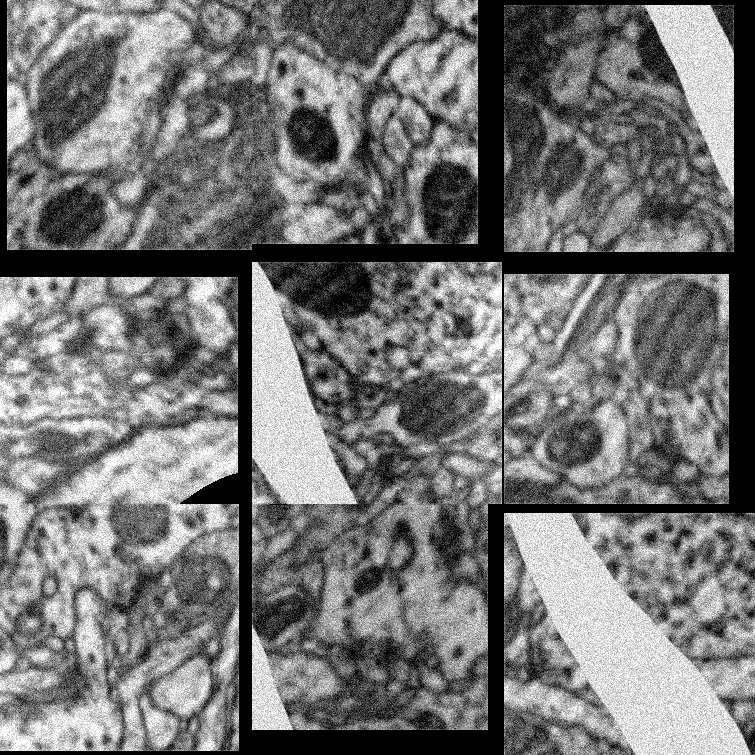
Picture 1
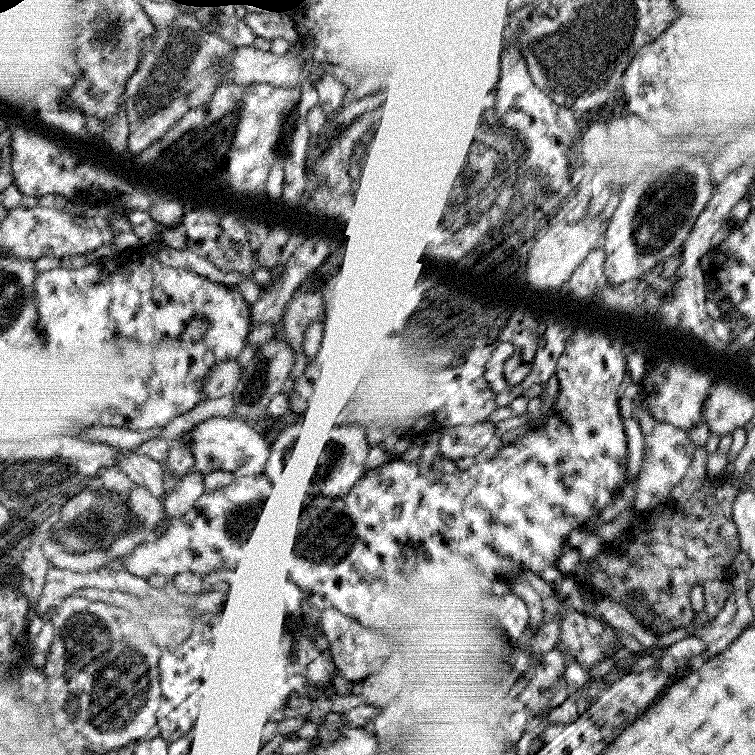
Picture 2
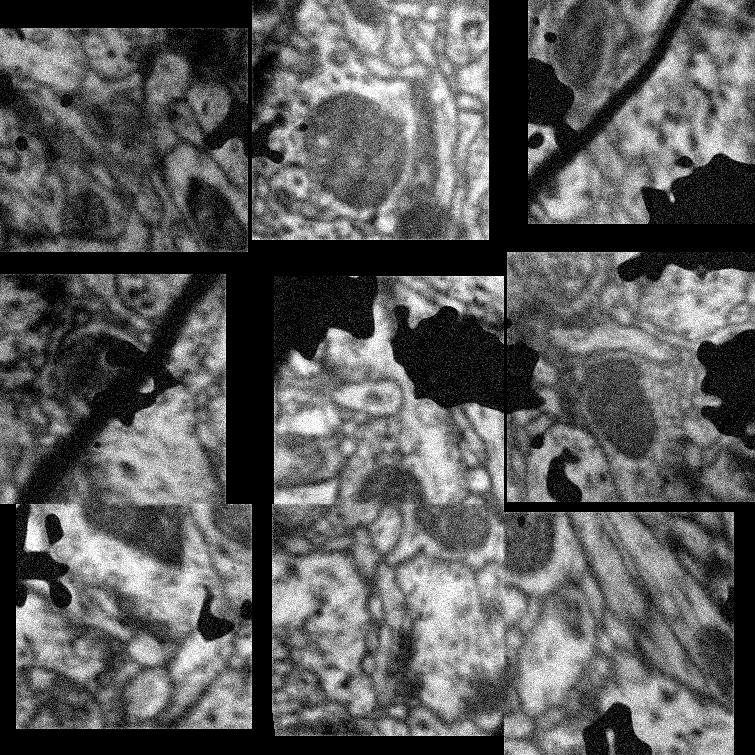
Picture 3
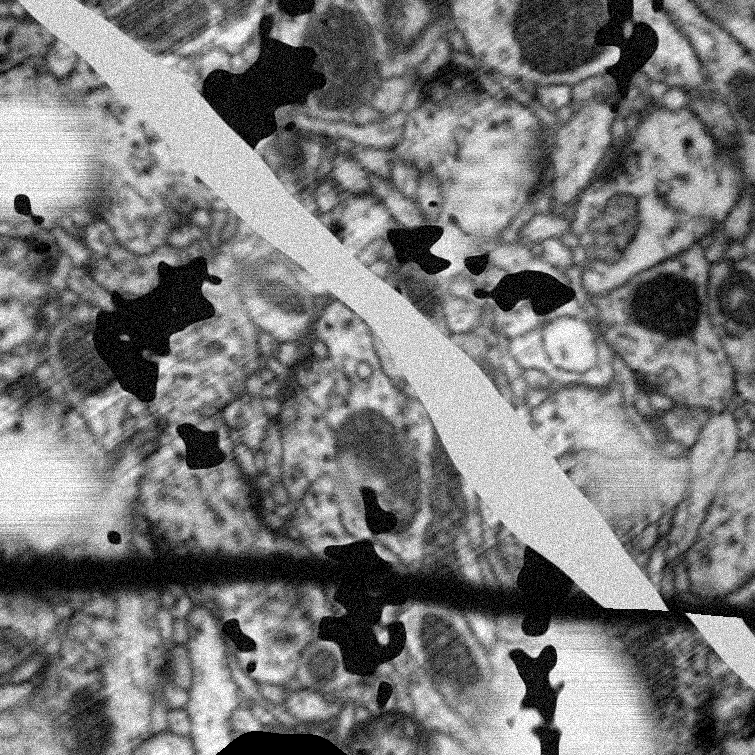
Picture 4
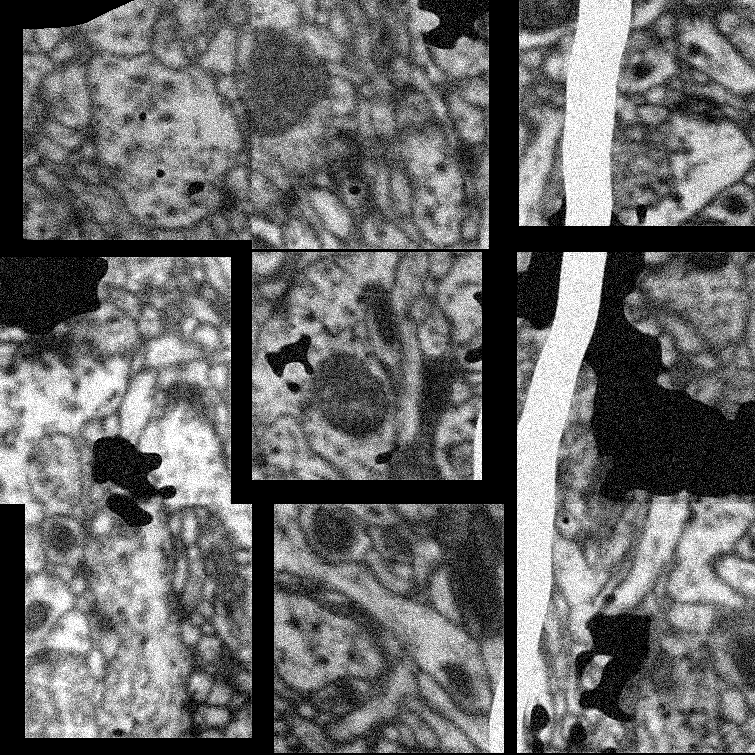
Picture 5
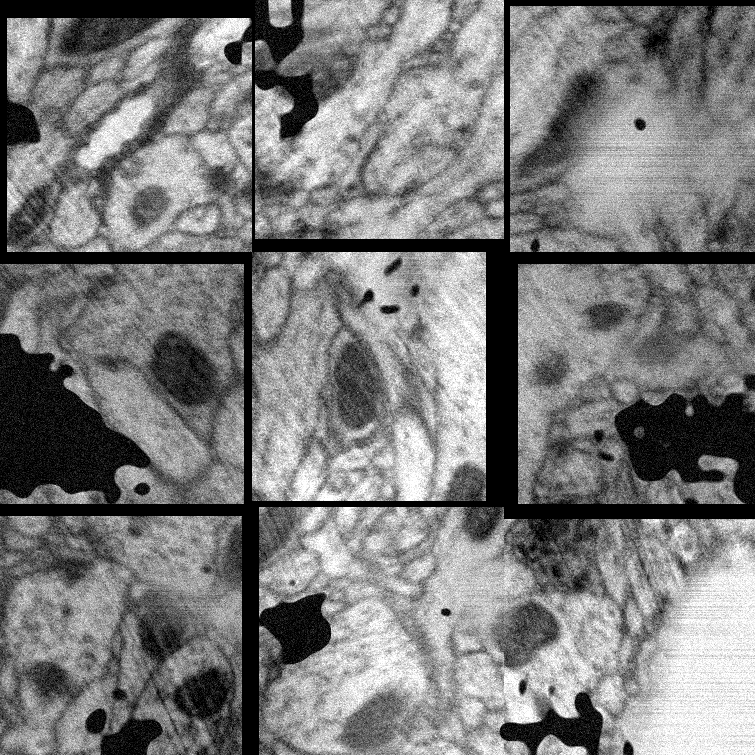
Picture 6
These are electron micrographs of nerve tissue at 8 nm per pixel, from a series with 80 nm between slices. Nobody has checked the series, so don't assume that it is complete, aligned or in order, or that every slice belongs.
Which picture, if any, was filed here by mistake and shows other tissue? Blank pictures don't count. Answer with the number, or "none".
6

